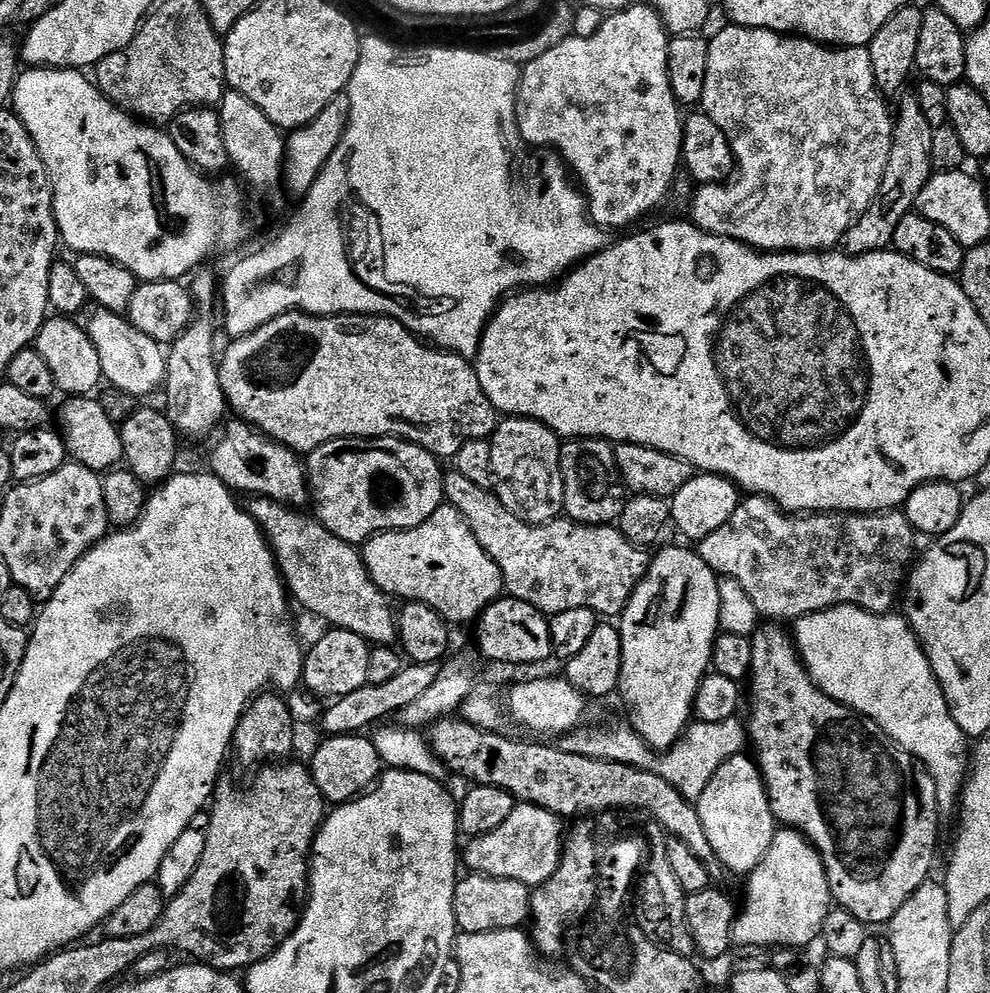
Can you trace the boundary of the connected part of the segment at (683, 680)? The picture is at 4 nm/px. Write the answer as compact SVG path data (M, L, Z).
M661 547L657 556L651 557L648 573L628 599L628 604L618 617L622 638L622 674L618 696L628 707L627 719L637 734L647 742L653 752L666 752L687 733L694 716L698 686L710 671L712 647L720 632L720 580L716 572L702 562L699 551L688 548Z

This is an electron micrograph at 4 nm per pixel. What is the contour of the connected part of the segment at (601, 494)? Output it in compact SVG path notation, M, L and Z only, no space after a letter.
M569 440L561 447L560 464L564 483L563 515L577 524L615 525L626 499L615 447L607 440Z

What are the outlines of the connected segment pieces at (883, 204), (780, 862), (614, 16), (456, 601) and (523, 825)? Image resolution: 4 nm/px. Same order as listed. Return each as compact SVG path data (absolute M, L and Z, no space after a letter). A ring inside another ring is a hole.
M908 94L904 98L900 109L894 112L890 162L886 162L886 174L882 174L876 201L861 214L854 226L850 226L850 230L844 232L842 248L850 256L885 251L891 245L898 222L902 222L902 218L915 209L918 194L922 194L922 186L926 186L932 177L934 169L930 158L930 142L933 128L930 122L926 122L926 114L922 114L922 106L918 106L915 95Z
M787 826L781 827L777 831L776 836L772 839L770 850L766 850L766 854L762 858L762 862L754 869L753 872L747 873L748 889L744 892L744 908L739 909L736 921L732 927L732 938L737 945L741 944L744 948L768 948L767 950L779 950L782 948L794 948L797 950L803 949L803 944L808 944L812 939L819 937L824 930L824 919L826 914L833 907L832 891L828 885L828 871L824 868L824 863L820 855L816 853L816 847L804 837L804 833L796 831L795 828Z
M634 2L628 8L622 8L619 12L605 15L600 31L589 36L571 35L562 41L558 46L546 50L546 54L534 58L529 64L523 65L520 73L520 85L516 91L516 125L520 131L520 138L525 145L549 144L554 151L560 152L560 156L572 167L571 175L578 181L582 189L582 195L588 206L588 214L592 218L593 224L601 230L608 228L628 228L631 224L639 222L643 216L648 216L664 199L668 196L668 191L672 188L672 183L676 180L676 171L682 168L682 138L684 137L684 120L680 112L681 105L676 103L670 78L668 77L668 41L670 33L664 27L662 18L657 14L656 9L646 2ZM579 60L592 60L592 68L583 68L576 64Z
M441 506L434 510L434 514L426 518L422 526L414 526L401 532L380 532L372 536L362 546L362 555L370 578L384 591L385 596L401 596L401 601L430 606L452 626L471 625L486 606L500 599L504 592L504 579L498 566L488 557L486 550L482 550L478 538L474 538L460 511L451 506Z
M517 803L516 809L490 834L471 837L468 849L463 849L462 860L469 864L473 873L494 878L510 878L534 889L556 873L562 853L561 817L550 810L542 810L533 804Z

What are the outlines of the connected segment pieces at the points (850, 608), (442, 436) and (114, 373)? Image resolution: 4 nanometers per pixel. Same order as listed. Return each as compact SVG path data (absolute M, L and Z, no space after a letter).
M839 604L836 608L827 608L795 621L794 639L796 651L800 653L804 668L813 682L827 696L834 698L839 704L845 704L853 712L860 713L865 721L871 722L877 729L880 727L879 731L897 749L905 748L914 759L920 760L921 766L932 779L936 804L940 807L941 814L948 816L952 812L953 815L964 791L964 782L968 779L970 740L958 726L958 722L954 722L942 686L928 661L928 655L907 619L900 614L867 612L852 604Z
M295 311L284 312L278 318L266 322L258 330L254 330L245 336L235 337L228 349L223 349L219 357L220 381L222 390L228 399L228 407L239 419L246 424L251 424L259 432L269 436L271 440L277 440L292 448L295 452L307 454L313 452L318 446L326 442L343 440L345 438L379 438L381 436L395 436L402 440L408 440L411 444L422 446L437 458L454 458L462 446L471 440L488 440L496 431L498 425L498 413L496 408L486 398L482 386L478 382L478 374L475 367L465 357L456 352L450 352L443 348L429 346L421 337L387 314L381 316L364 316L365 314L337 314L335 316L312 316L308 312Z
M105 308L90 312L86 321L88 337L94 342L94 350L98 350L104 380L111 387L137 398L148 396L151 392L159 393L168 374L168 357L161 344L154 338L146 338L146 334L142 334L142 330L135 328L121 313L108 312Z

